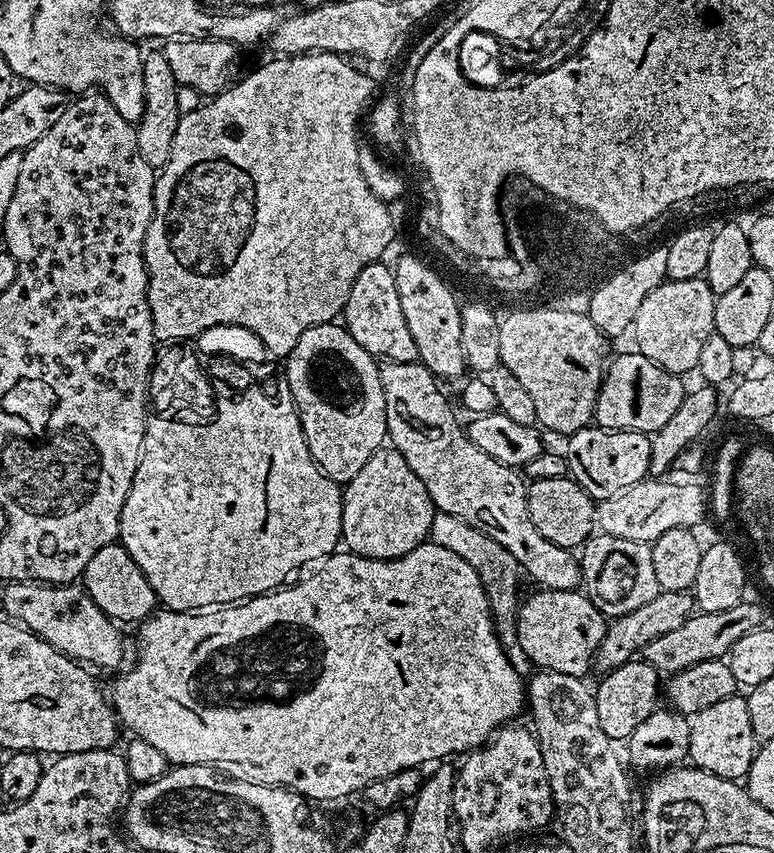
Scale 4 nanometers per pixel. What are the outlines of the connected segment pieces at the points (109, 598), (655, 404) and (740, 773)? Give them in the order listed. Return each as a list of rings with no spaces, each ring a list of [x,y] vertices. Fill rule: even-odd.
[[[123,543],[107,544],[86,562],[82,587],[94,598],[96,605],[114,621],[136,620],[143,622],[157,611],[158,599],[140,564],[125,550]]]
[[[639,350],[631,351],[611,357],[604,381],[600,384],[594,420],[602,428],[651,434],[666,426],[667,420],[676,413],[678,406],[682,406],[686,385],[680,381],[683,379],[677,373],[667,372],[643,356]]]
[[[737,694],[706,706],[690,720],[690,746],[687,759],[693,765],[723,780],[743,781],[748,775],[752,759],[756,757],[758,741],[750,724],[748,701]]]

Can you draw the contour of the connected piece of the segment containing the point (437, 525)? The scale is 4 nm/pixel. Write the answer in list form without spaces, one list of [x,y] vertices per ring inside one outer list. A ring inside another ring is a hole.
[[[437,511],[435,518],[431,520],[429,541],[453,550],[454,554],[464,558],[474,568],[486,590],[492,621],[495,624],[495,632],[499,636],[500,644],[505,649],[515,649],[517,647],[517,614],[520,605],[518,582],[522,580],[522,569],[517,559],[489,535],[482,534],[480,530],[474,529],[469,523],[458,519],[457,516],[442,511]]]

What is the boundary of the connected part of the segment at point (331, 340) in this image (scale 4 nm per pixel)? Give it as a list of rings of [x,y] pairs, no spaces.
[[[309,323],[308,328],[298,338],[298,342],[294,342],[294,350],[290,350],[290,354],[286,357],[284,372],[286,377],[286,386],[292,395],[294,411],[300,415],[300,431],[306,438],[308,443],[308,455],[314,458],[314,462],[318,468],[324,471],[324,475],[341,486],[348,484],[354,478],[354,474],[358,474],[358,470],[362,470],[362,466],[366,466],[366,462],[370,462],[370,458],[381,448],[385,447],[386,437],[388,435],[388,427],[386,426],[386,394],[382,394],[382,378],[380,377],[380,364],[376,357],[371,356],[366,350],[362,350],[362,346],[358,346],[358,342],[354,342],[352,335],[348,333],[348,329],[343,323],[336,324],[315,324]]]

